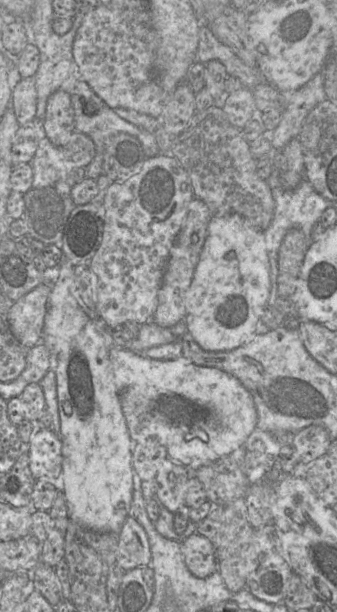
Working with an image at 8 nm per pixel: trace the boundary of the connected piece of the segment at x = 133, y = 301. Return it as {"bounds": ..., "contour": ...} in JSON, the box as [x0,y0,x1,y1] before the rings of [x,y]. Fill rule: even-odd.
{"bounds":[89,153,193,329],"contour":[[[170,153],[146,158],[139,172],[122,181],[112,182],[101,195],[105,208],[103,237],[89,261],[89,267],[95,280],[97,312],[109,329],[124,322],[132,321],[142,325],[152,320],[171,247],[193,198],[193,187],[187,171]]]}

